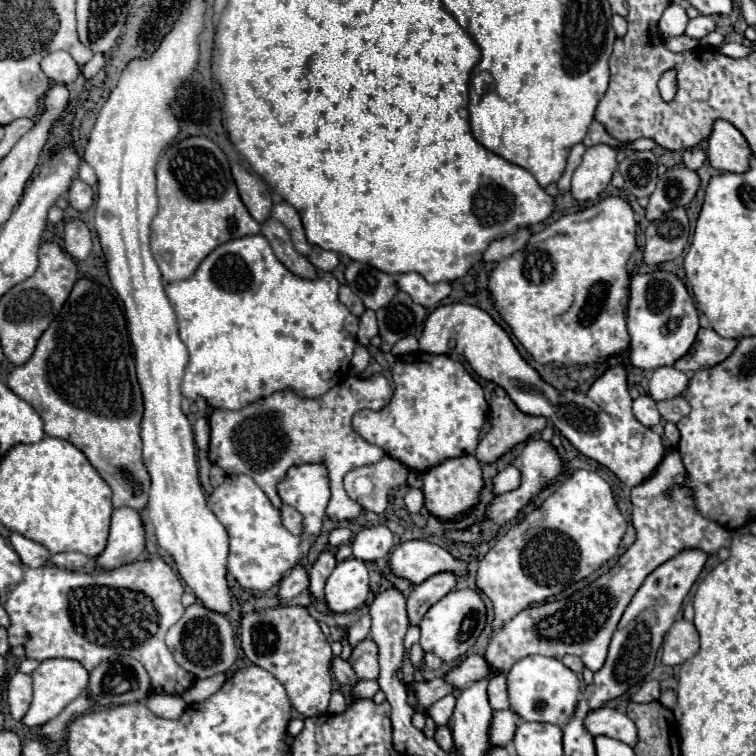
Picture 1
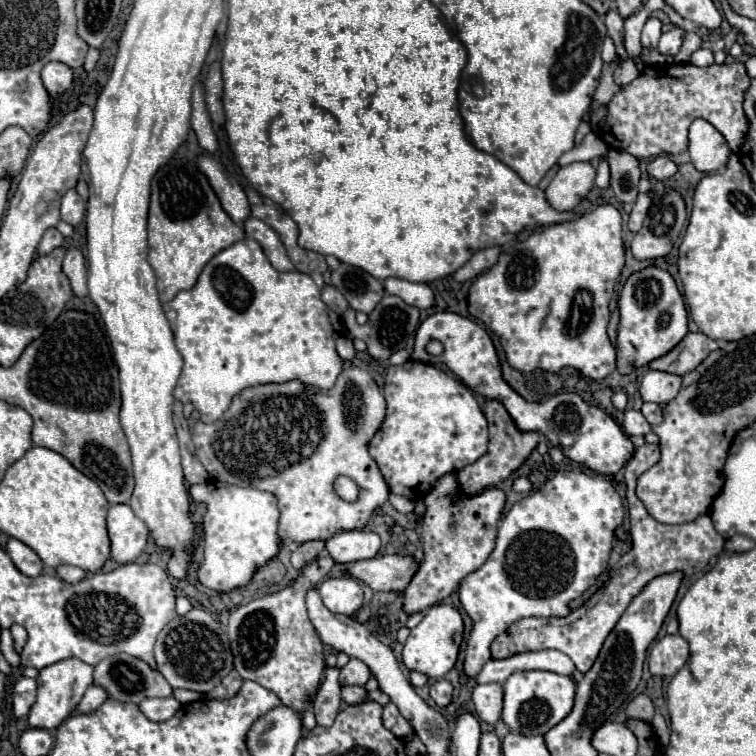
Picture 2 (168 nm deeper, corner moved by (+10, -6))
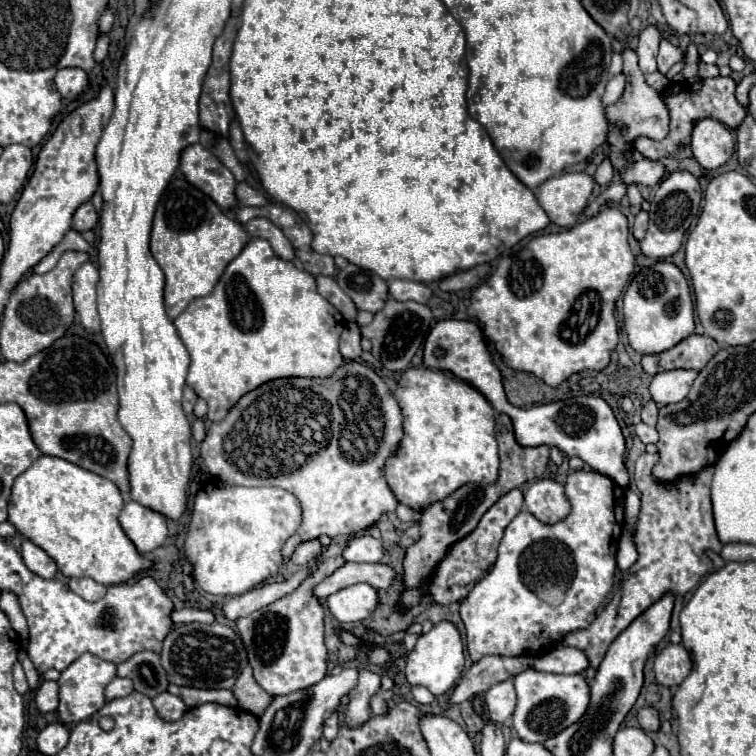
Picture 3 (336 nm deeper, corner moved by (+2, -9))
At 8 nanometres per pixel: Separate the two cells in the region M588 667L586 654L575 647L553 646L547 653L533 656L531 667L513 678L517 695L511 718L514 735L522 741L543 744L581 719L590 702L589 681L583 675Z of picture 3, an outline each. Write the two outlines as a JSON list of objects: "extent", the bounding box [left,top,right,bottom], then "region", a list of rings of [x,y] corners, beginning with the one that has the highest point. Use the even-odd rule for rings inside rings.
[{"extent":[529,647,589,674],"region":[[[555,647],[542,655],[533,656],[529,669],[555,674],[583,674],[589,667],[586,654],[575,647]]]},{"extent":[511,669,590,743],"region":[[[527,669],[513,678],[517,702],[511,727],[519,739],[545,743],[549,737],[561,733],[581,719],[590,702],[589,681],[583,674],[555,674]]]}]

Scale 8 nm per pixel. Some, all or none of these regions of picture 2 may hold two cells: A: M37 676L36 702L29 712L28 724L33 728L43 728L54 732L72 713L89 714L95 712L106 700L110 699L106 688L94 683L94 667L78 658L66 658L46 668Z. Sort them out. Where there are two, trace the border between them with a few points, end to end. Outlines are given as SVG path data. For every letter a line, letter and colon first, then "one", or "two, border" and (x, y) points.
A: two, border (93, 685), (83, 693), (81, 700), (74, 709), (75, 712)

